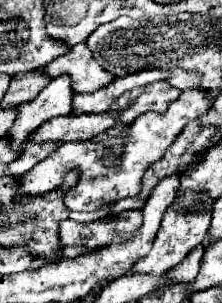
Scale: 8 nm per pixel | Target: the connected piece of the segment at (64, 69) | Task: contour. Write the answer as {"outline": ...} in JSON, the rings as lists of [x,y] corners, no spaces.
{"outline":[[[84,43],[72,47],[66,55],[56,57],[52,63],[44,65],[42,71],[56,79],[60,75],[68,75],[72,79],[72,91],[74,93],[92,93],[104,87],[104,83],[110,83],[114,75],[108,75],[96,59],[92,59],[92,53]]]}

